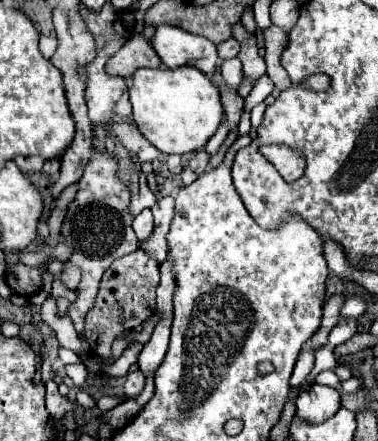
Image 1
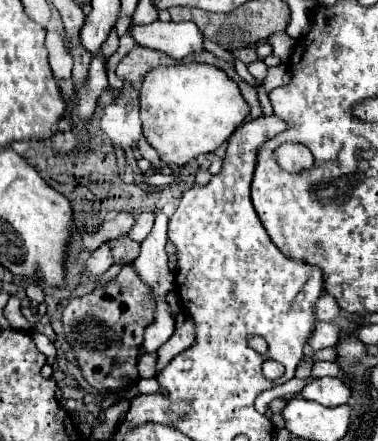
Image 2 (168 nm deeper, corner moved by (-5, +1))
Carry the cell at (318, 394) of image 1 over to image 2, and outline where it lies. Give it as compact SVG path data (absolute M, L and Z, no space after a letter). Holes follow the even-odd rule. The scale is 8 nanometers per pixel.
M316 378L300 392L300 396L314 400L326 408L336 408L348 402L350 390L340 378Z

